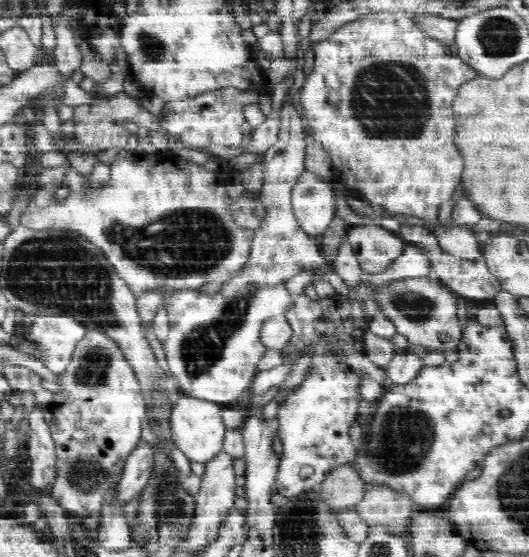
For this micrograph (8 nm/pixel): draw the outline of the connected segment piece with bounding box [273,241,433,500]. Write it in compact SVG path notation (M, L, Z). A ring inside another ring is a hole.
M408 241L400 256L396 256L386 270L375 275L365 275L357 290L359 293L363 292L364 297L361 305L355 303L352 299L340 296L318 299L317 301L308 299L308 297L302 297L302 295L295 298L296 308L292 312L288 312L285 316L293 328L293 337L283 352L286 349L291 349L295 362L295 359L298 357L298 352L306 345L312 344L313 369L311 370L310 376L296 389L296 392L287 395L277 411L279 439L283 444L283 453L279 460L279 469L273 486L275 486L275 491L280 496L286 496L286 498L291 500L292 498L298 498L298 496L306 494L306 492L316 487L331 470L345 464L350 464L353 453L356 452L356 442L350 439L348 429L359 415L359 379L364 374L369 374L375 380L379 381L380 384L386 382L387 376L384 369L379 369L374 366L370 360L366 359L366 355L364 355L364 341L362 340L362 336L364 336L364 331L368 330L364 316L370 319L373 315L380 313L377 310L377 304L374 304L373 300L370 300L370 296L368 296L368 287L365 286L365 282L367 281L369 284L384 284L385 281L394 280L394 278L427 276L430 274L432 268L432 261L430 260L427 246L421 242Z

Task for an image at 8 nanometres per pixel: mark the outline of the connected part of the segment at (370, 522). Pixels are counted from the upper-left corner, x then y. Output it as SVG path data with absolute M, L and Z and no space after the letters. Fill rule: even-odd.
M366 488L362 501L354 506L354 510L368 526L368 533L383 528L387 534L408 540L412 506L404 496L394 494L390 488Z

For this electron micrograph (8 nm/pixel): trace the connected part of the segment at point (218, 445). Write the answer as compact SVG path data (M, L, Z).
M184 394L175 404L171 416L172 438L176 446L184 452L191 462L210 463L220 451L226 440L227 431L222 424L222 410L225 405L200 400Z

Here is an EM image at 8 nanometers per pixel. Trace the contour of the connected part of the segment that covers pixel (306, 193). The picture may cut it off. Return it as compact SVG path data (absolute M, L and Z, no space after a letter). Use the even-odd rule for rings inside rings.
M305 171L294 185L291 203L302 230L312 238L322 239L336 213L331 183Z

